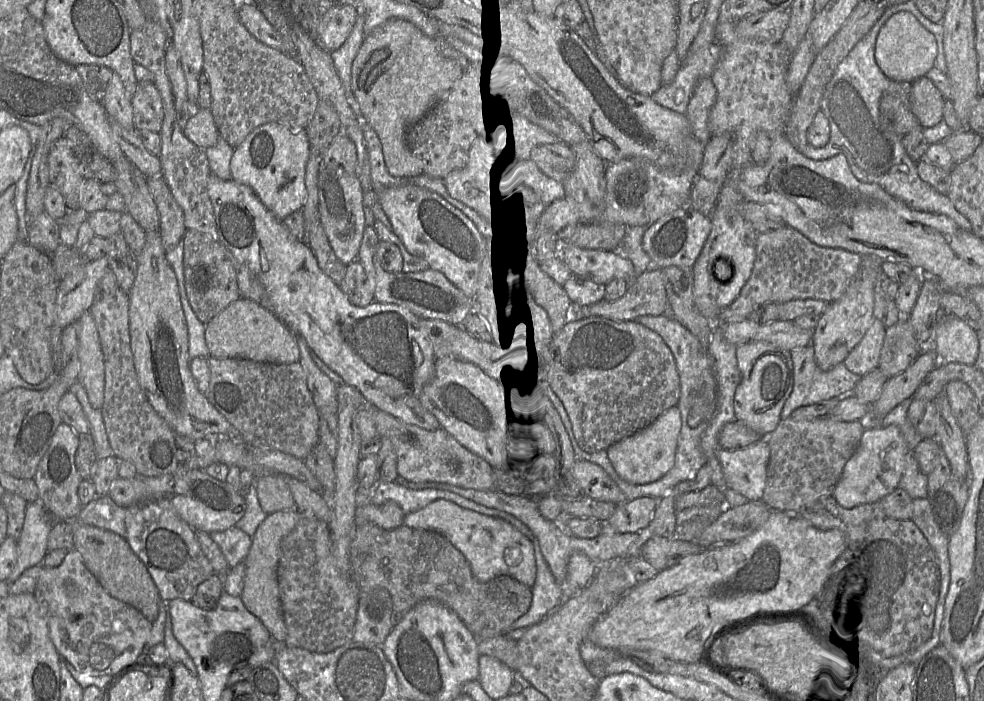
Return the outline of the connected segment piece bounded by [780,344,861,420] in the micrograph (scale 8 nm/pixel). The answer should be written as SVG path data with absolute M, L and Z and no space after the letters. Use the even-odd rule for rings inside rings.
M812 344L790 350L790 355L793 362L793 389L781 411L781 420L789 418L790 414L799 407L851 394L861 378L850 372L843 363L837 364L828 371L821 370L816 364Z

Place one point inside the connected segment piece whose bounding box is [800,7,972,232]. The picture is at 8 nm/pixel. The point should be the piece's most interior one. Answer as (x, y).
(851, 99)

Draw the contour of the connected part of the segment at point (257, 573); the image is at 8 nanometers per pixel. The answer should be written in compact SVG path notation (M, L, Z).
M295 508L267 515L253 535L251 548L244 560L245 581L240 598L246 609L256 616L271 636L279 642L284 642L287 637L277 577L280 545L284 537L295 528L300 517L300 513Z

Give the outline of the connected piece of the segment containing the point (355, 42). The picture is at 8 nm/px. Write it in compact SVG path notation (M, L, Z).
M358 13L355 24L346 41L330 53L337 75L342 83L347 101L355 115L363 117L360 106L351 89L351 67L364 39L365 18Z

